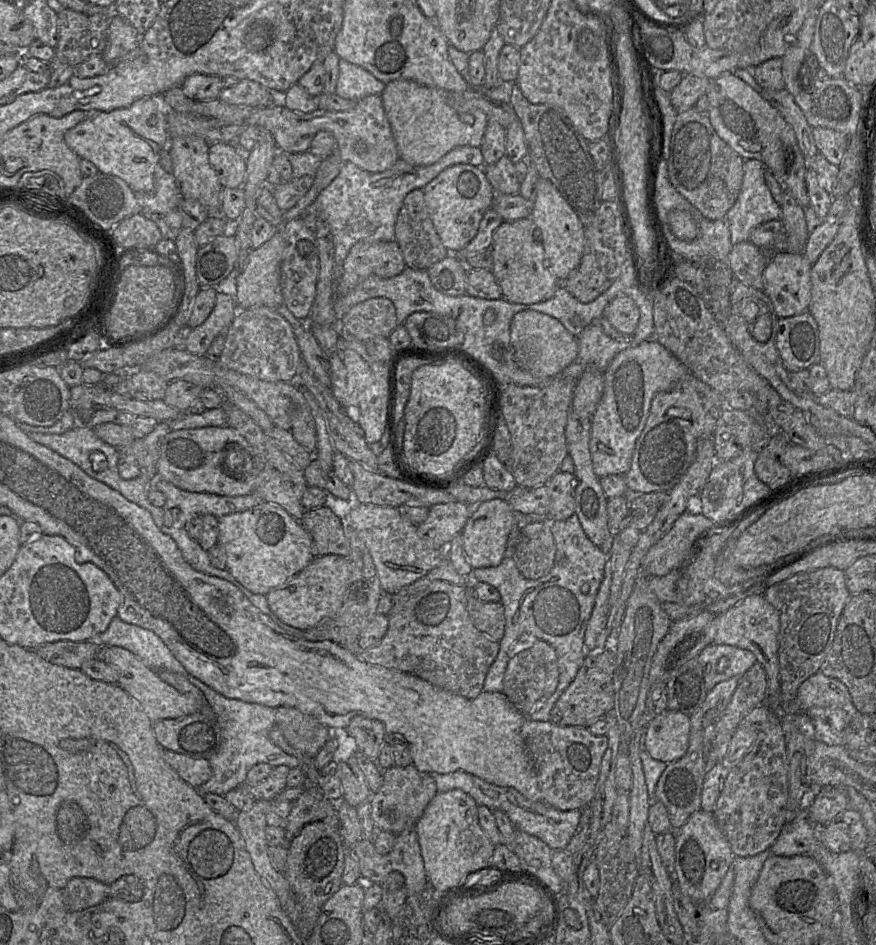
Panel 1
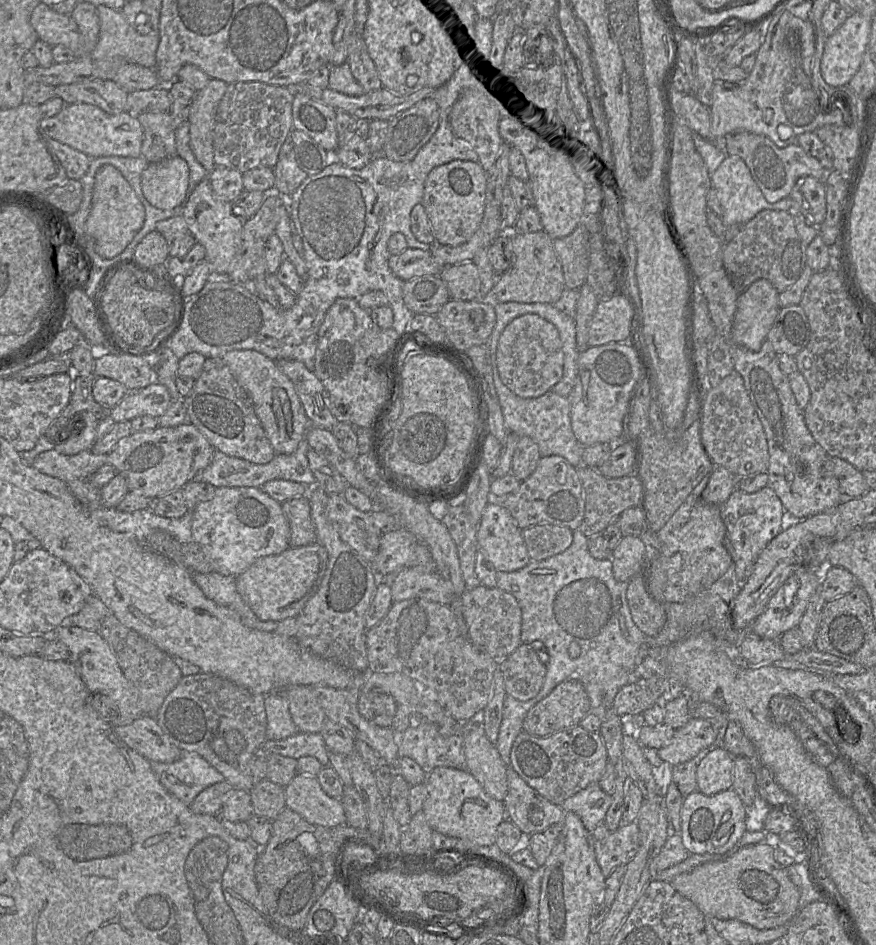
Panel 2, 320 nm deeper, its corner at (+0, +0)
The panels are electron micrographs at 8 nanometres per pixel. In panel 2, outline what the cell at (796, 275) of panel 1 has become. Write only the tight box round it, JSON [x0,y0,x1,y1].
[731,280,779,351]

